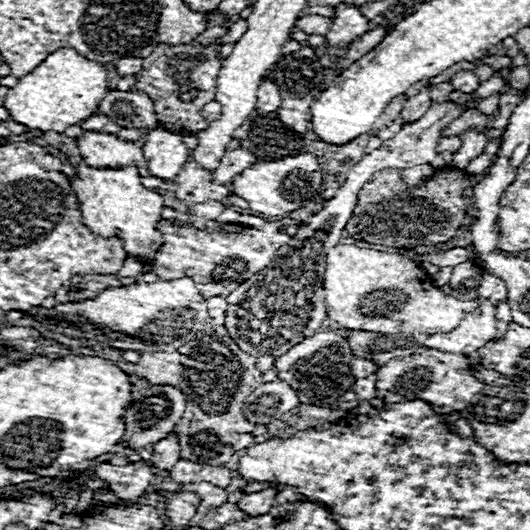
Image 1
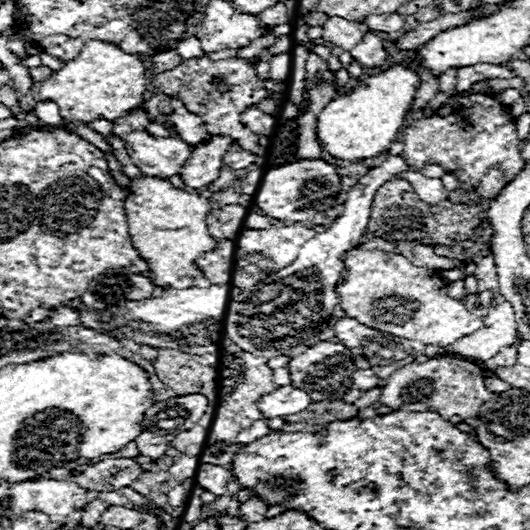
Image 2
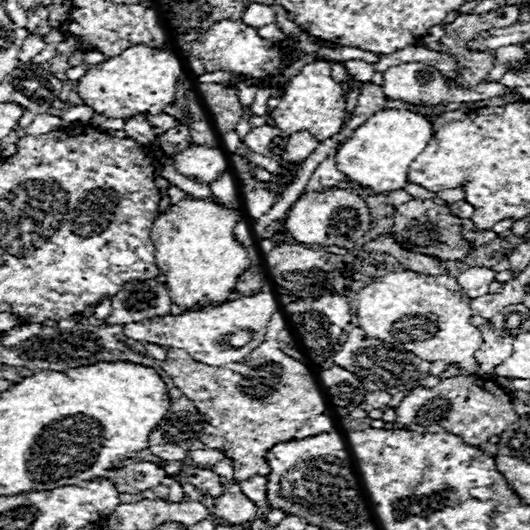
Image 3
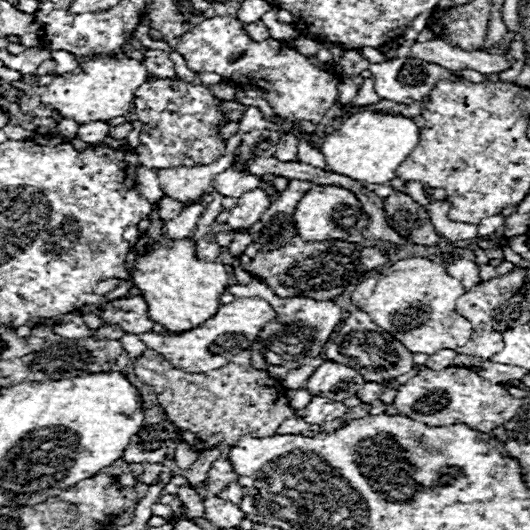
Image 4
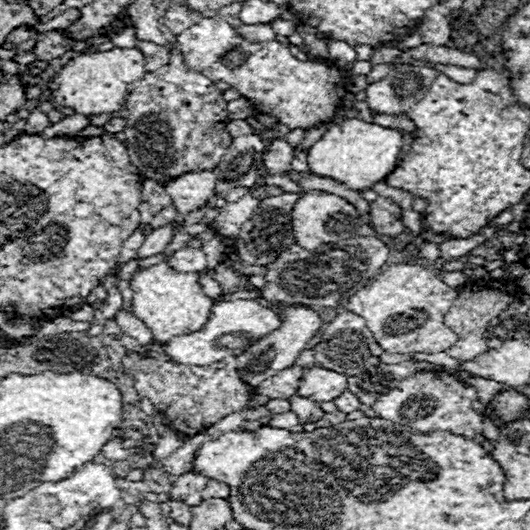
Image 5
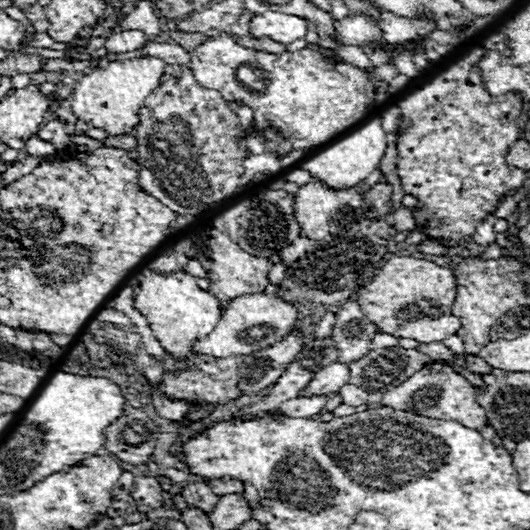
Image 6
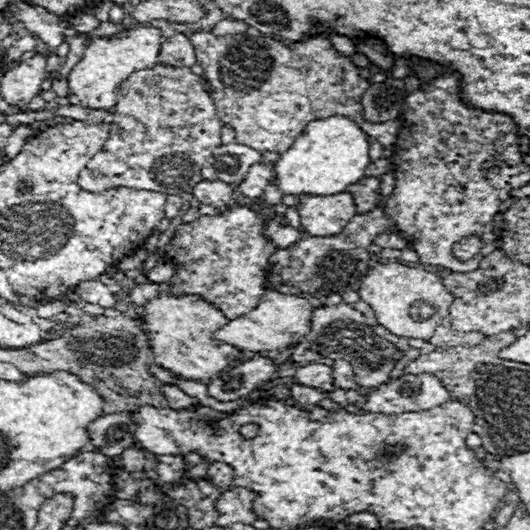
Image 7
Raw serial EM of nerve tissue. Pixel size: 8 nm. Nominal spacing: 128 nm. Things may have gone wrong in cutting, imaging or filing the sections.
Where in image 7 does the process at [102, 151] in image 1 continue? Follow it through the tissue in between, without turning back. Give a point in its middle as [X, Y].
[213, 193]

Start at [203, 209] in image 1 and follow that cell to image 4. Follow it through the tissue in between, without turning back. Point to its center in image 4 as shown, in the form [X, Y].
[206, 249]

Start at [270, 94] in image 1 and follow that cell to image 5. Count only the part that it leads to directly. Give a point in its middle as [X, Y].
[277, 160]

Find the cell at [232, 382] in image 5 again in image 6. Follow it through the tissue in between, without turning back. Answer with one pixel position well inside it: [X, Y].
[216, 382]

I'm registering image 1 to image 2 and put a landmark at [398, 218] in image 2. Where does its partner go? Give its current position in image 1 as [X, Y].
[380, 212]

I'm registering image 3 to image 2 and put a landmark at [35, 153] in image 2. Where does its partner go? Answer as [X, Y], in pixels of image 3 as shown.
[61, 156]

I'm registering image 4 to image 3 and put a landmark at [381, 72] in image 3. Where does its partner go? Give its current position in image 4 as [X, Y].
[367, 64]

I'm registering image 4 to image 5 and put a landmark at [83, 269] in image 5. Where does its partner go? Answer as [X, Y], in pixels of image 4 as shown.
[94, 275]

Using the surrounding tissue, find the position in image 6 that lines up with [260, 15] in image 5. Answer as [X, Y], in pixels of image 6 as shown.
[271, 26]

